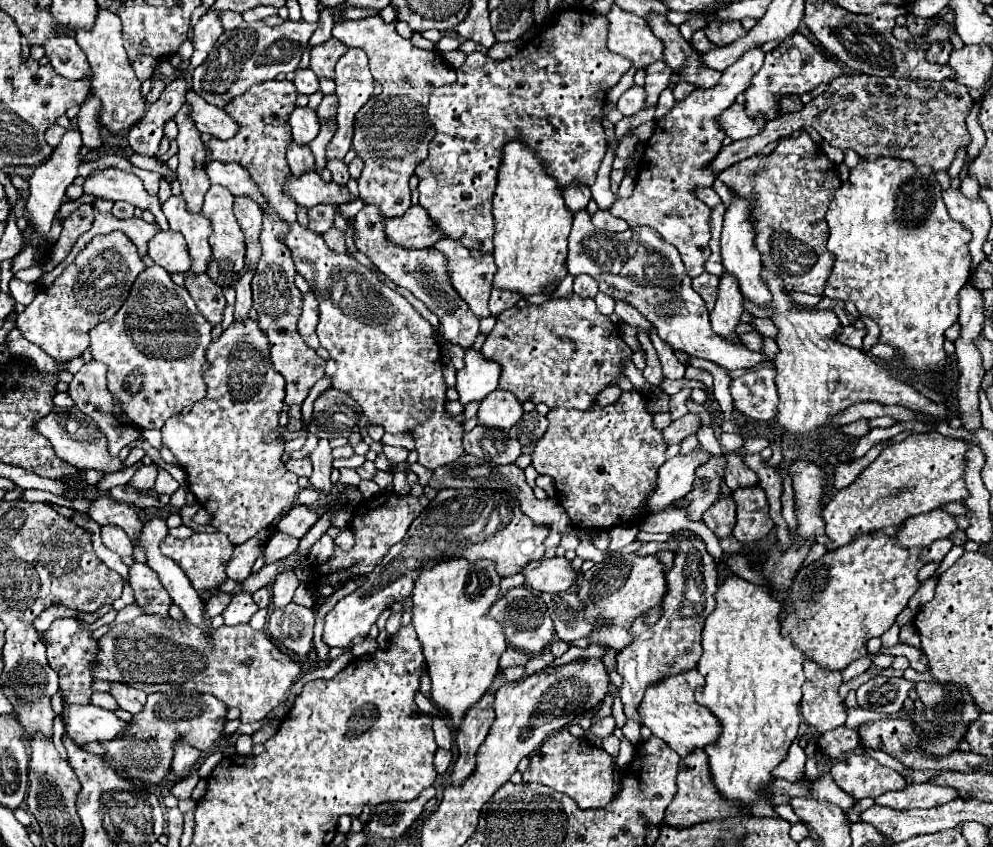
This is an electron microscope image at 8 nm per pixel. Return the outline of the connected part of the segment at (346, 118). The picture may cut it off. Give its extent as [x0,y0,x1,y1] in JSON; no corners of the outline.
[326,47,374,159]

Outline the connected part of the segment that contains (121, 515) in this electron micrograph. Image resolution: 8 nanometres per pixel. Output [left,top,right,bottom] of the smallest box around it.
[90,497,142,539]

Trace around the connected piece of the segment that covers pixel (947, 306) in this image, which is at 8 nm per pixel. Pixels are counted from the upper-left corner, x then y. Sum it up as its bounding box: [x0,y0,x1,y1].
[824,157,970,375]

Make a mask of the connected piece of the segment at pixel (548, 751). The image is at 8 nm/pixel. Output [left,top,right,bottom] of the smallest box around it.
[522,729,614,809]

